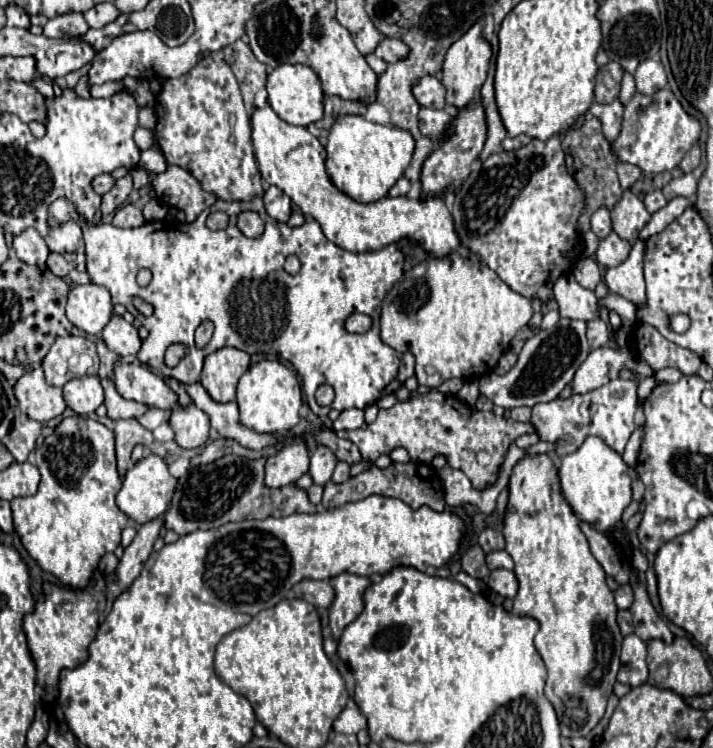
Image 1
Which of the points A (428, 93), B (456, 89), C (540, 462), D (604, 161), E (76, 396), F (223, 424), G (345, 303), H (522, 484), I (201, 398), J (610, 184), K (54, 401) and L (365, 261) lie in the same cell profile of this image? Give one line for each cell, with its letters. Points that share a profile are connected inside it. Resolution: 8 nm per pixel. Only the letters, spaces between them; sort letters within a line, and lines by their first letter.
A
B
C H
D J
E
F I
G L
K

